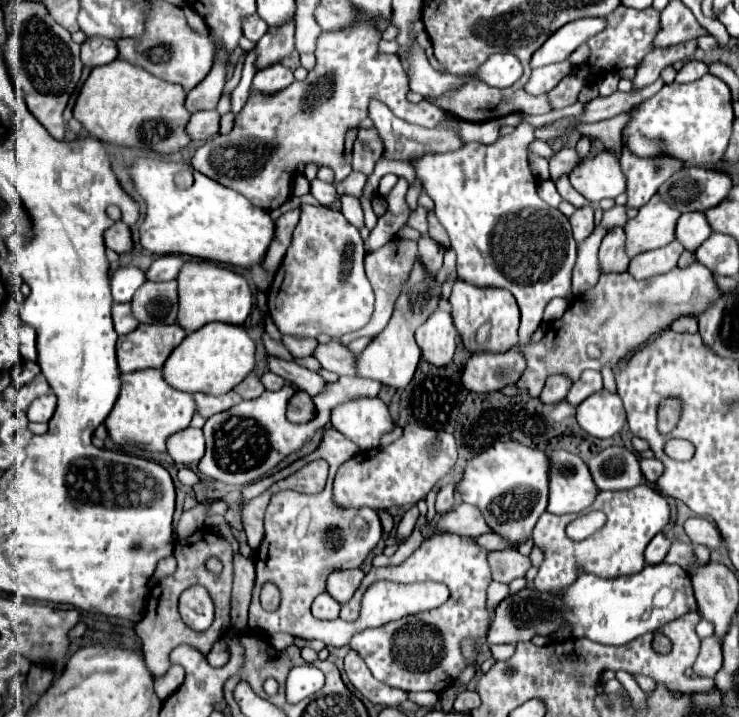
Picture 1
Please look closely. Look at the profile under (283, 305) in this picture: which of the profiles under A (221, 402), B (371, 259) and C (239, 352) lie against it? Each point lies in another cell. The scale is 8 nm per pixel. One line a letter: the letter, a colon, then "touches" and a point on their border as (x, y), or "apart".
A: apart
B: touches (374, 299)
C: apart

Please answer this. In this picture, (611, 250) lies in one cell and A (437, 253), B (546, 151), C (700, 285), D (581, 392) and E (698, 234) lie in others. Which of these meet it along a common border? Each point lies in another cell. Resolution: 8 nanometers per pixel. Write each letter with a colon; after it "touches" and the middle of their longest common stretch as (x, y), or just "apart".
A: apart
B: apart
C: touches (614, 272)
D: apart
E: apart

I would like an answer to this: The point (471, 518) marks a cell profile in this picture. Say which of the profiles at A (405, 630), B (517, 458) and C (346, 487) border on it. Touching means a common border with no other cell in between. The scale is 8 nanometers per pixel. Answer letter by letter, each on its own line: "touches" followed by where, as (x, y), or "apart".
A: touches (456, 533)
B: touches (480, 513)
C: apart

